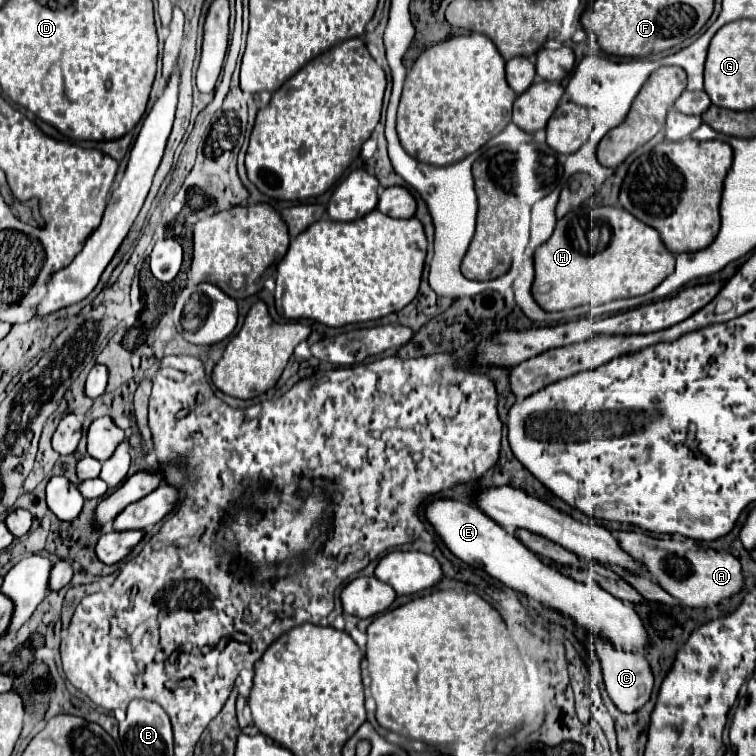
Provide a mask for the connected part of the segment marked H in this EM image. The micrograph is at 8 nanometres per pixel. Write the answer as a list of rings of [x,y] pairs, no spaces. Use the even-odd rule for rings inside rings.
[[[578,207],[564,215],[552,233],[552,237],[542,243],[534,253],[536,279],[532,285],[532,295],[544,311],[568,311],[572,307],[597,307],[612,299],[644,295],[656,285],[660,285],[676,267],[676,257],[666,249],[660,233],[646,223],[638,221],[622,207]]]

